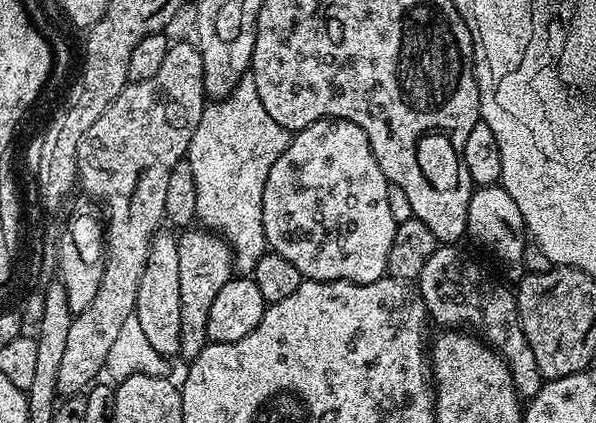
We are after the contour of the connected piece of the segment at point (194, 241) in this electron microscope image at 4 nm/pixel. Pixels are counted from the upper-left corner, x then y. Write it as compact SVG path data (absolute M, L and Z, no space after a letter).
M188 228L177 237L178 244L178 293L182 299L182 336L180 337L179 357L184 360L196 358L202 352L202 348L208 345L208 321L210 320L210 308L218 297L218 292L234 276L234 259L232 247L225 238L207 228Z

